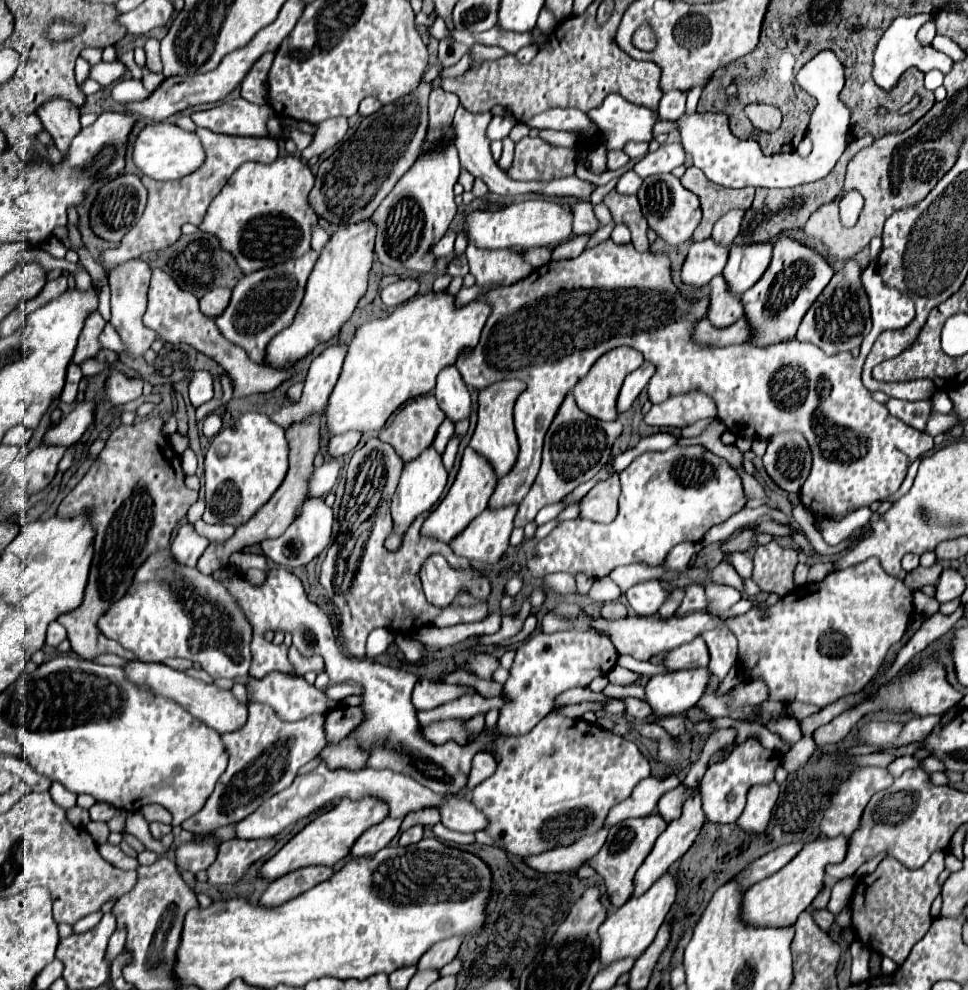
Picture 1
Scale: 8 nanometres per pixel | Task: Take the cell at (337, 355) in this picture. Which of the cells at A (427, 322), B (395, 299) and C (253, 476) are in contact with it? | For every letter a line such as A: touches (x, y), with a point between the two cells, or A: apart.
A: touches (337, 379)
B: apart
C: touches (276, 422)

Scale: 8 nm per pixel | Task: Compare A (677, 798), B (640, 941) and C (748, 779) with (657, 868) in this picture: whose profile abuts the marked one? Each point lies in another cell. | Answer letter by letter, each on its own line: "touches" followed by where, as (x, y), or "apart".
A: touches (682, 808)
B: touches (650, 886)
C: touches (701, 805)

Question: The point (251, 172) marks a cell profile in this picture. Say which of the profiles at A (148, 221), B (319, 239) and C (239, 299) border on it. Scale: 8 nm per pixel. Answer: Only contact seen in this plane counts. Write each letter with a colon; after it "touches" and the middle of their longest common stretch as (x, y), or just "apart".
A: touches (229, 179)
B: touches (312, 236)
C: touches (279, 263)

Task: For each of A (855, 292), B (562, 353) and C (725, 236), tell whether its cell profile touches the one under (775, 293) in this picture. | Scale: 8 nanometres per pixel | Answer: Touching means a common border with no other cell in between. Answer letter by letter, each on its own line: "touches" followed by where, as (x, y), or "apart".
A: touches (812, 304)
B: touches (770, 344)
C: apart

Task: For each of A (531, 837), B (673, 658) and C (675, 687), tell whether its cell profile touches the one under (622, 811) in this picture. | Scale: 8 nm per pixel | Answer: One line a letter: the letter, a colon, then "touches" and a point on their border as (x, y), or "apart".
A: touches (625, 799)
B: apart
C: apart

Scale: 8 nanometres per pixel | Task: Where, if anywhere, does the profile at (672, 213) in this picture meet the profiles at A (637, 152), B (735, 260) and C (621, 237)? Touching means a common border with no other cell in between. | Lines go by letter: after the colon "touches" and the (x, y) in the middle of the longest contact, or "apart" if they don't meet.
A: apart
B: apart
C: apart

